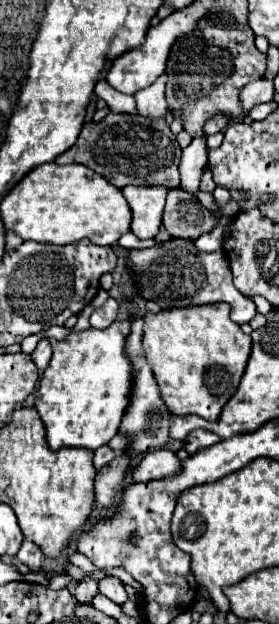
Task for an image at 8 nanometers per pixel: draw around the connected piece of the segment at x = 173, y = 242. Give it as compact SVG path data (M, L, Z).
M168 239L148 249L132 249L130 257L126 259L126 269L134 275L136 293L146 301L156 301L160 309L224 301L232 307L232 319L238 325L250 323L252 317L258 313L256 305L234 287L226 253L196 251L194 241L190 239Z

